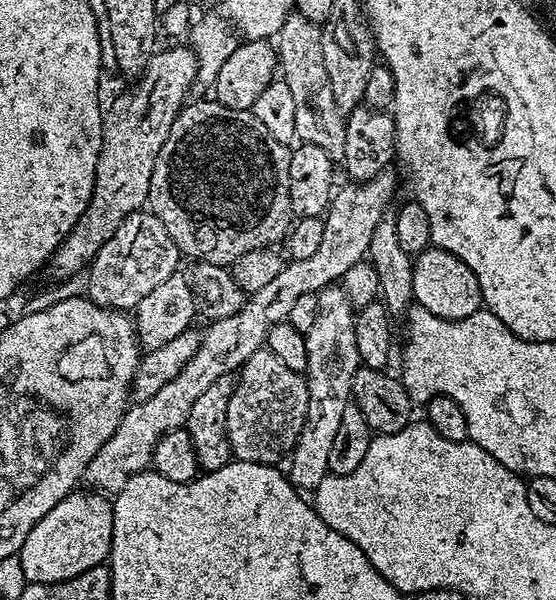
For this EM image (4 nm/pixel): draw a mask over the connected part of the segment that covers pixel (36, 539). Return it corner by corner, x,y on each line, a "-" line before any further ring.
76,488
66,494
29,532
25,544
18,552
21,568
28,583
46,583
69,581
81,576
95,566
102,566
111,557
111,541
113,540
113,514
115,507
106,493
96,492
91,488

